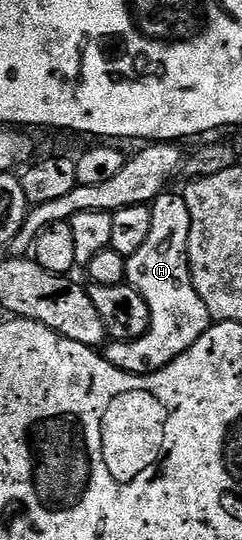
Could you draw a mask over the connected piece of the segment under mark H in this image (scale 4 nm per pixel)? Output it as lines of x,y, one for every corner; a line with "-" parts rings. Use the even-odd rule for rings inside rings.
164,190
150,205
153,214
153,227
149,230
149,238
137,250
137,254
127,257
126,283
137,290
141,298
148,303
151,314
151,328
141,338
126,346
111,346
106,349
108,362
117,366
117,370
128,372
134,376
148,376
160,372
170,366
177,357
189,351
207,333
213,321
205,302
201,302
201,294
193,286
191,267
189,266
189,234
191,233
191,215
185,198
178,192

